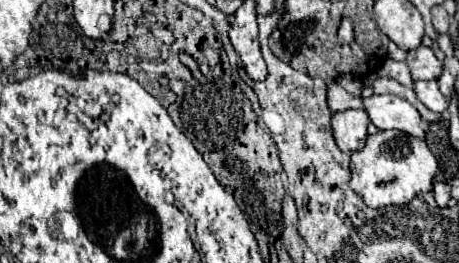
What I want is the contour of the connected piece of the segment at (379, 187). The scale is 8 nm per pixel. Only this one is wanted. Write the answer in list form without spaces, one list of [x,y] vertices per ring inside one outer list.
[[[377,131],[375,135],[367,137],[365,147],[361,151],[351,153],[351,181],[349,181],[349,185],[365,201],[367,207],[379,209],[379,207],[387,207],[387,205],[407,205],[413,197],[431,191],[435,173],[437,173],[435,155],[429,151],[429,147],[423,139],[415,139],[415,137],[405,135],[401,131]]]

